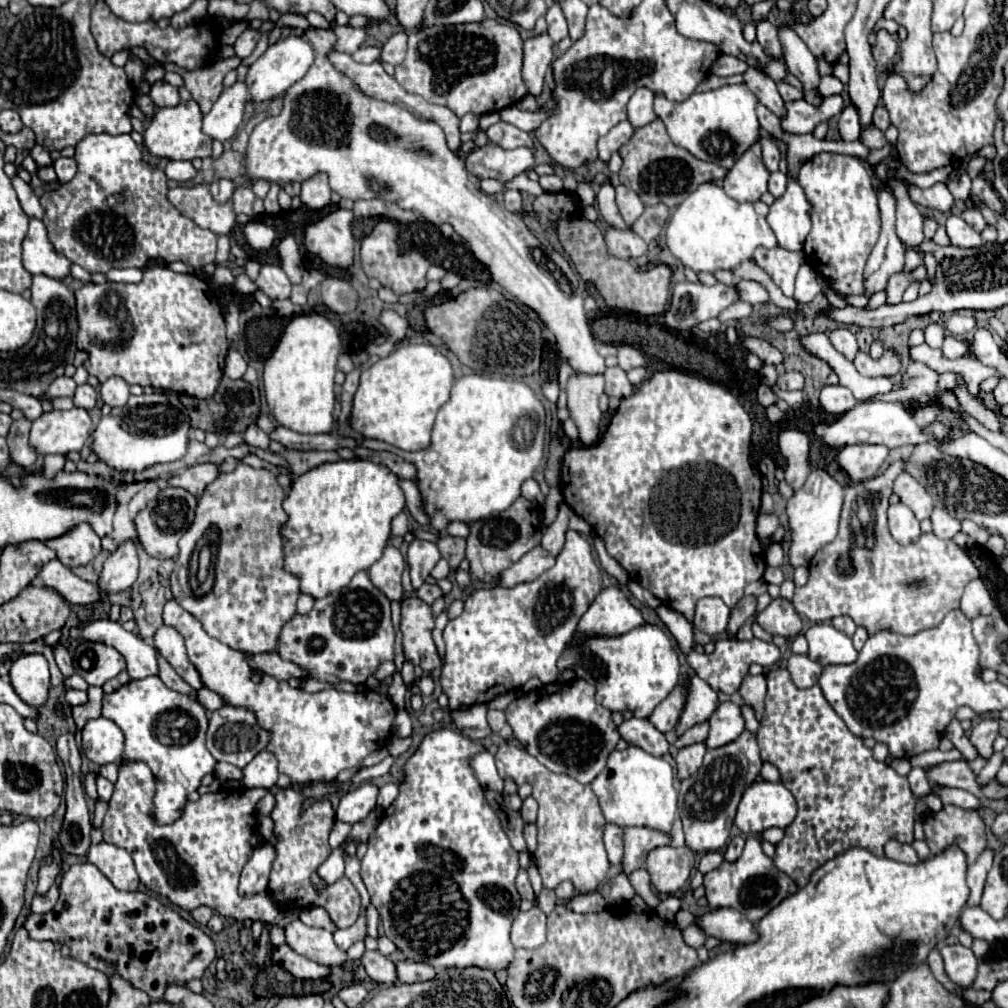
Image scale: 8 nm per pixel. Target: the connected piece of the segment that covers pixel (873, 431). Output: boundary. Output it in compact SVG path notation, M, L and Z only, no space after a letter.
M933 398L929 402L919 402L917 404L921 410L917 412L917 416L909 416L909 412L905 410L903 402L875 402L875 400L867 400L867 402L859 402L855 404L849 412L845 412L839 420L835 422L821 422L813 426L815 436L819 436L827 446L831 448L843 448L849 444L883 444L887 448L895 448L895 446L903 446L903 444L923 444L923 442L937 442L935 436L931 434L923 434L921 428L933 420L941 420L947 422L951 426L959 426L961 418L949 410L943 410Z

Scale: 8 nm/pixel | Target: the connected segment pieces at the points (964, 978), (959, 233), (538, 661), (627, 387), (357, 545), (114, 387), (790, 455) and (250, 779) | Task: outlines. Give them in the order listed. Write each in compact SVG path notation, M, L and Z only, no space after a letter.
M961 944L943 946L943 948L939 948L939 954L943 958L947 978L963 990L969 988L977 974L977 958L971 952L971 948L965 948Z
M951 214L947 218L945 226L947 226L947 236L949 236L953 246L957 246L957 248L979 248L979 246L983 246L981 236L959 216Z
M567 530L565 536L565 548L557 556L557 562L551 570L543 572L533 582L523 582L513 588L491 586L473 590L465 600L463 612L447 624L443 632L447 654L439 684L441 690L449 696L449 710L473 704L487 704L499 694L519 690L529 678L539 678L543 684L551 684L557 680L559 656L567 640L573 636L579 618L587 612L595 596L601 592L601 570L593 560L589 542L575 530Z
M615 366L615 368L607 368L605 370L605 394L607 396L615 396L615 398L627 398L633 394L633 386L627 380L627 374Z
M357 458L353 462L323 464L295 478L283 500L283 508L287 512L287 522L281 524L285 572L301 580L301 594L317 600L345 588L357 572L369 570L381 558L391 532L391 518L403 512L405 496L397 484L397 476L387 466Z
M113 376L101 384L101 398L109 406L125 406L129 400L129 384Z
M796 429L783 430L778 437L781 454L787 458L785 480L797 492L809 474L809 436Z
M263 750L259 752L245 768L243 768L243 778L241 780L231 780L229 784L235 788L271 788L277 782L277 758Z

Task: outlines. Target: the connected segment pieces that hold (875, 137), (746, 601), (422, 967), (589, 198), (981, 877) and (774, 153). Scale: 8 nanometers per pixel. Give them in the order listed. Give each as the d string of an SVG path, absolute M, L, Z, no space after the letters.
M869 124L867 128L861 130L859 140L870 148L883 148L885 146L885 135L879 128L875 128L873 124Z
M745 596L745 598L731 610L731 618L729 618L729 626L727 626L727 632L729 632L731 638L735 638L737 630L755 614L755 602L757 602L755 596Z
M403 960L403 962L397 964L397 974L399 974L399 982L413 984L413 982L433 980L435 970L429 964L421 964L421 962L413 962L413 960Z
M581 182L581 184L579 184L579 188L577 188L575 196L579 198L577 202L579 202L579 206L581 206L581 208L585 208L585 206L589 206L589 204L593 204L593 202L595 202L595 192L593 192L593 188L591 188L589 184L585 184L585 182Z
M985 848L983 854L969 866L969 872L967 872L967 886L969 886L969 900L967 900L967 906L977 906L979 900L981 900L981 894L983 894L983 884L985 884L985 878L987 878L987 872L993 864L993 850Z
M761 138L759 140L761 148L763 148L763 164L769 172L775 172L779 170L779 158L781 158L781 152L775 148L775 144L769 140L769 138Z

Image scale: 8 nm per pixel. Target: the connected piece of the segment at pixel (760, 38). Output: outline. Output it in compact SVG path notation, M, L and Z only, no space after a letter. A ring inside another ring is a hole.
M769 20L757 22L757 42L765 48L765 52L769 52L769 56L783 60L783 48L777 36L777 26L771 24Z

